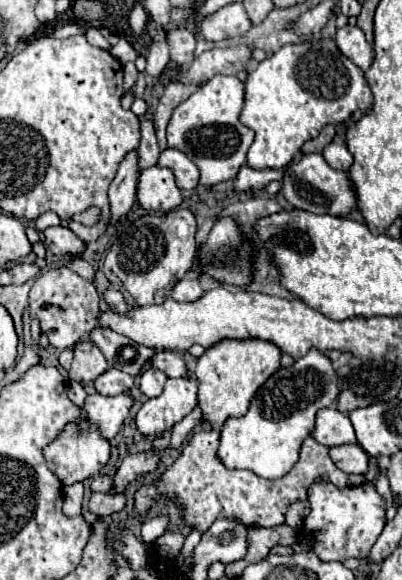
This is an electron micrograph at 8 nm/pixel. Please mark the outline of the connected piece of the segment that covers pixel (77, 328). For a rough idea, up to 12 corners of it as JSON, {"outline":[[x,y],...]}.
{"outline":[[63,266],[35,280],[29,312],[49,344],[97,326],[99,292]]}

